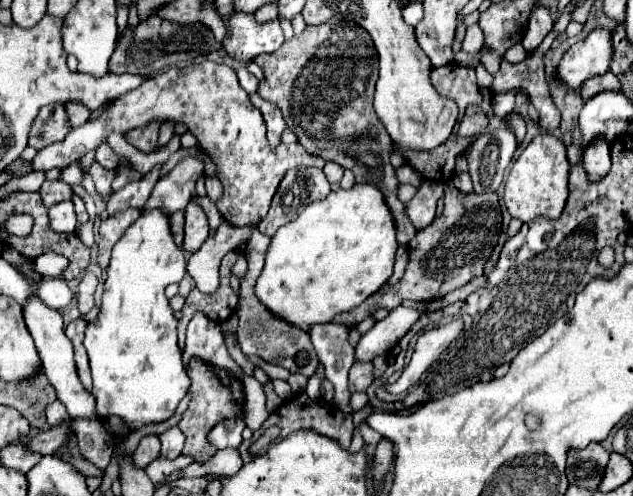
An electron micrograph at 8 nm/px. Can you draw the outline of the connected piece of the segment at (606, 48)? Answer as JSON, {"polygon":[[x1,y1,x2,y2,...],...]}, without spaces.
{"polygon":[[594,27,586,39,574,43,566,51,556,73,564,83,578,89,584,79,606,73,610,69,612,59,614,59,612,29]]}

